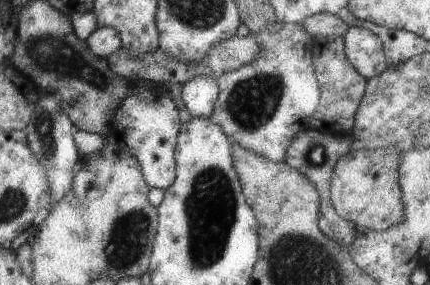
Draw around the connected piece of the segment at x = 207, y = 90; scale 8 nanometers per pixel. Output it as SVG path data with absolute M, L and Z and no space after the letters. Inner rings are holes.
M196 76L182 85L181 97L192 117L208 118L218 93L216 81Z

